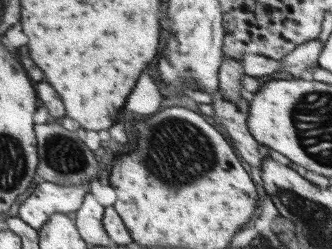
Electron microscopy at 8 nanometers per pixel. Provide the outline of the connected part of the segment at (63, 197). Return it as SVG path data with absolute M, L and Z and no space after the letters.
M40 180L34 191L22 202L18 216L38 231L44 228L53 214L78 212L84 204L89 185L61 186Z

